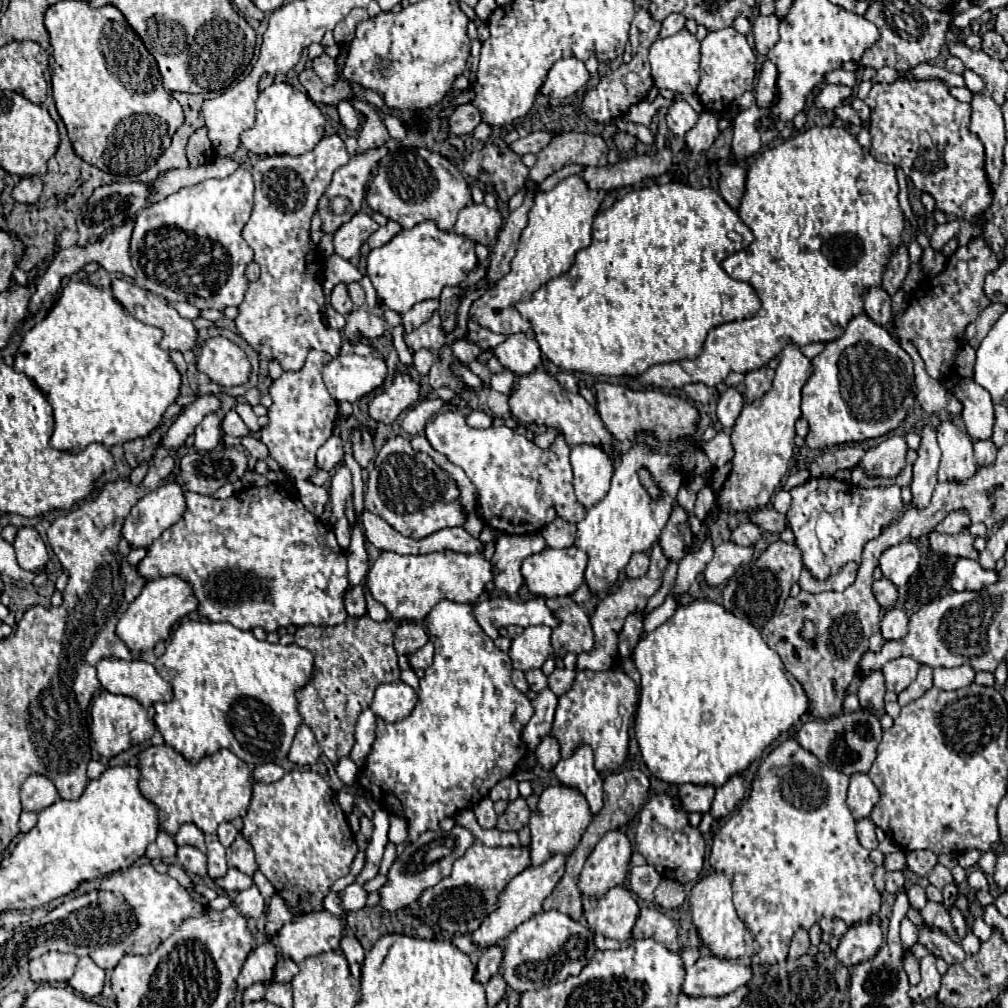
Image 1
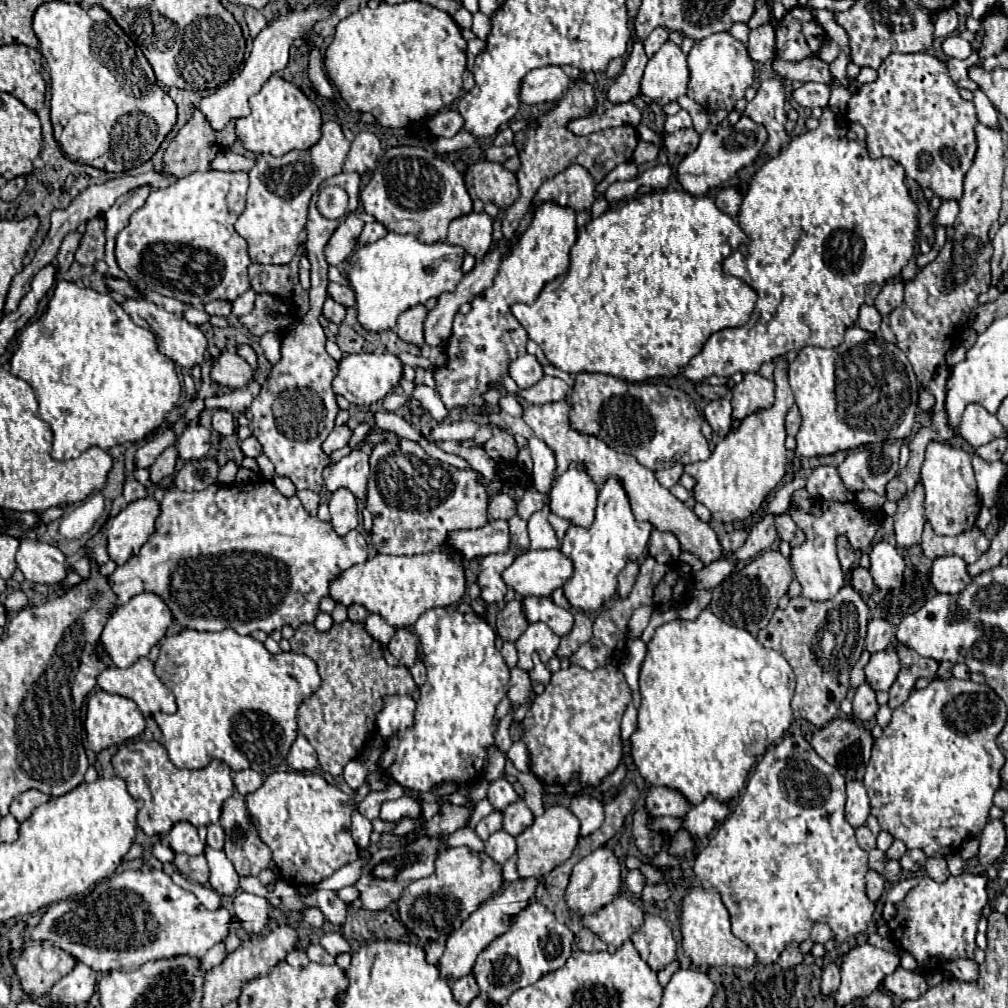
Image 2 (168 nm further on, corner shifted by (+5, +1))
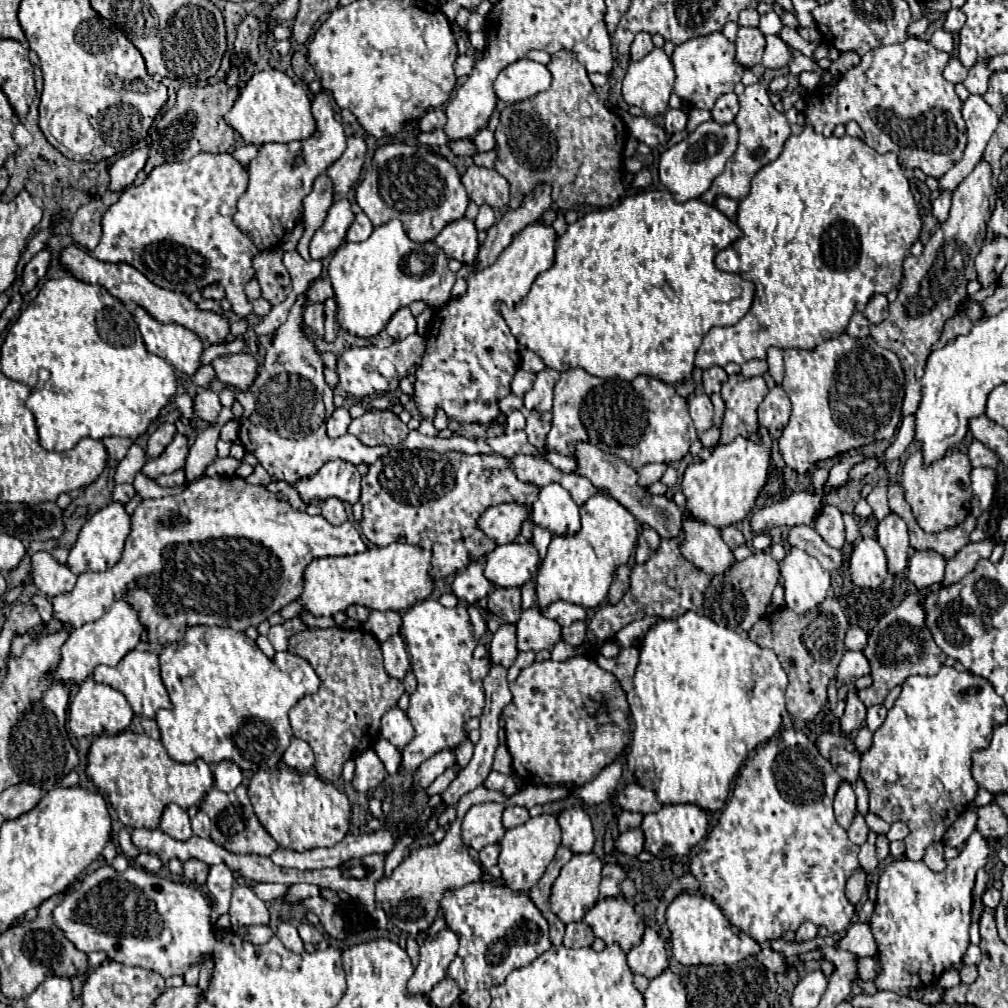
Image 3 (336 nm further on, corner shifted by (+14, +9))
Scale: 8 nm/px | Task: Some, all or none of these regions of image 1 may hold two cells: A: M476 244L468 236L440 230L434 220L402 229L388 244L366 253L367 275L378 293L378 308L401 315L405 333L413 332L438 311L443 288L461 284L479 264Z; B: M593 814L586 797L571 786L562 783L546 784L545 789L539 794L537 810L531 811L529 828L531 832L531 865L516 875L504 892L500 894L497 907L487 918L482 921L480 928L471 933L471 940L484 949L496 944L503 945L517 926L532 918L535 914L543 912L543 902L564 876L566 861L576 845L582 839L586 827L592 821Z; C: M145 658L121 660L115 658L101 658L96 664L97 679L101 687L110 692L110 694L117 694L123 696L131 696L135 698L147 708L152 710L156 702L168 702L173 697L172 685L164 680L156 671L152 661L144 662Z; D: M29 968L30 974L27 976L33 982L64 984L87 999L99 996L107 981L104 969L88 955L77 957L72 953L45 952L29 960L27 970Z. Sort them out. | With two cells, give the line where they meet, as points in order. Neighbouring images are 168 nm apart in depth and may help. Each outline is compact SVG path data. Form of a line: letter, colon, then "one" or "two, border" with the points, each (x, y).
A: two, border (438, 299), (424, 299), (400, 314)
B: two, border (568, 855), (564, 852), (554, 853), (538, 865), (531, 865)
C: one
D: two, border (79, 957), (75, 969), (66, 984)

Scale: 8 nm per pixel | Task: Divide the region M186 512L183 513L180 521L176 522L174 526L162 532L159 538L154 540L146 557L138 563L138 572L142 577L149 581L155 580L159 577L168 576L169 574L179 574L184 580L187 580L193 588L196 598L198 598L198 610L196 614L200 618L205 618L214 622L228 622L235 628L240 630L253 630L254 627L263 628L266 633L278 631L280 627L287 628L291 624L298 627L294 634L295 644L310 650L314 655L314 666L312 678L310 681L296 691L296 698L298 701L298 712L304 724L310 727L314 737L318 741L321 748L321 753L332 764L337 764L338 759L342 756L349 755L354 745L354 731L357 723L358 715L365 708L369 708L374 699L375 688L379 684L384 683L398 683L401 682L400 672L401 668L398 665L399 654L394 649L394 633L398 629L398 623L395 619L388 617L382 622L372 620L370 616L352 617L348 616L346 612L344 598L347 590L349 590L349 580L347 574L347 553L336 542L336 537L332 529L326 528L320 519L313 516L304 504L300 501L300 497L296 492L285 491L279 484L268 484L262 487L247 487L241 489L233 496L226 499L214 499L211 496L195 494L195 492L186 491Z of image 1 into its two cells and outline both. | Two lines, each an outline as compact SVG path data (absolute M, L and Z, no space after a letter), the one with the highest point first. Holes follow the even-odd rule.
M268 484L262 487L247 487L241 489L233 496L226 499L214 499L211 496L195 494L195 492L186 491L186 512L183 513L180 521L174 526L162 532L159 538L154 540L146 557L138 563L138 572L142 577L149 581L169 574L179 574L184 580L187 580L193 588L196 598L198 598L198 610L196 614L200 618L205 618L214 622L228 622L240 630L253 630L254 627L263 628L266 633L278 631L280 627L287 628L291 624L296 627L314 625L314 626L336 626L343 625L348 613L346 612L344 598L349 590L349 580L347 574L347 553L336 542L336 537L332 529L326 528L320 519L313 516L296 492L285 491L279 484Z
M368 615L347 616L343 625L329 627L306 625L298 627L294 634L295 644L305 650L310 650L314 655L312 678L296 691L298 712L304 724L308 725L313 732L321 748L321 753L334 765L342 756L350 754L354 745L354 731L358 715L372 704L375 688L379 684L401 682L401 668L398 665L399 654L396 653L393 645L398 623L391 617L377 622Z

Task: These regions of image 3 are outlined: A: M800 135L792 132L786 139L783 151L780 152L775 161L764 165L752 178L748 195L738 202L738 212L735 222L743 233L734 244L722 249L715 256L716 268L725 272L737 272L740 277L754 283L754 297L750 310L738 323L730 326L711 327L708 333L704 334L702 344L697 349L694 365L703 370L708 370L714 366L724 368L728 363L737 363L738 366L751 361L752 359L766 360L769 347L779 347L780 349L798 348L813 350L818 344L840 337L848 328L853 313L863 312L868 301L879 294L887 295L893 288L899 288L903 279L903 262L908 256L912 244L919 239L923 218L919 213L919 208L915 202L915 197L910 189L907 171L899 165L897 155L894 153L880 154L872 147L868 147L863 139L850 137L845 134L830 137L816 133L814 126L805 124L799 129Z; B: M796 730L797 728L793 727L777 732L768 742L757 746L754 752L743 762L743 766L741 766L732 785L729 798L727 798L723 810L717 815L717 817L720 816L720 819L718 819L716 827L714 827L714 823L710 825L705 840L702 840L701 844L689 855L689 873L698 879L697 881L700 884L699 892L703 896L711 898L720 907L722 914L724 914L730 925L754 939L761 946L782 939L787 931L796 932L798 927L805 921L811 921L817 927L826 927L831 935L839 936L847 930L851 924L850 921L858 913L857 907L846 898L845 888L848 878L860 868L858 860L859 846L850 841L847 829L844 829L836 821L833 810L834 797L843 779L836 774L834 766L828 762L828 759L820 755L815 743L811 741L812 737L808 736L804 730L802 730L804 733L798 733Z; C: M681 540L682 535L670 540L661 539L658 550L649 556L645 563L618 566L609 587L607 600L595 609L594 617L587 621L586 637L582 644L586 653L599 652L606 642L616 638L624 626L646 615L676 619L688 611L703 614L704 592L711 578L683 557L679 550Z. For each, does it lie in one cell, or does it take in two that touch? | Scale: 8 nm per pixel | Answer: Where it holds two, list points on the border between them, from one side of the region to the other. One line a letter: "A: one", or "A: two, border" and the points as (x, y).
A: one
B: one
C: two, border (632, 565), (628, 586), (623, 595), (614, 603), (606, 601)

